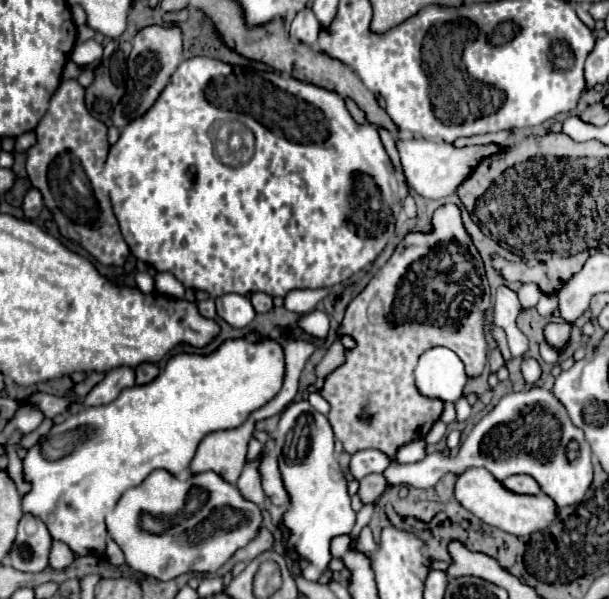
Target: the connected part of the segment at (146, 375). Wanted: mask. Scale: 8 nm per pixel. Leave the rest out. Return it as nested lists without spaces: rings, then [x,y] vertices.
[[[142,363],[140,367],[136,367],[136,385],[150,383],[156,375],[158,375],[158,367],[154,363]]]

